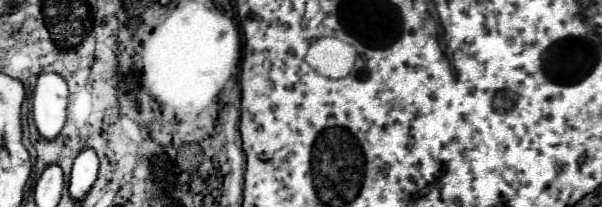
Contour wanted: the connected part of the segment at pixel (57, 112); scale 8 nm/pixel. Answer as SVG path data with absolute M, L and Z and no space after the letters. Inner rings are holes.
M44 73L32 93L32 119L38 133L52 141L60 135L66 123L66 101L68 85L56 73Z

